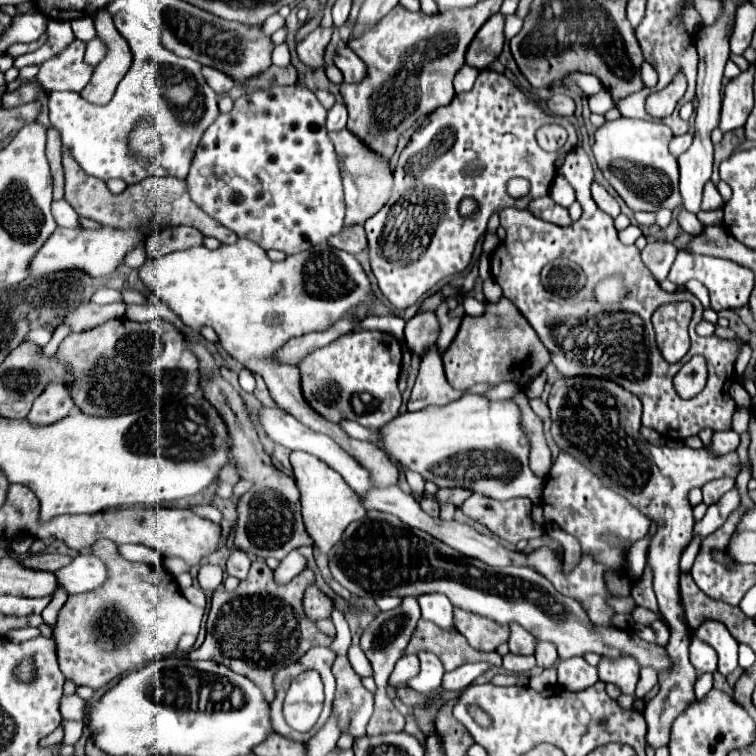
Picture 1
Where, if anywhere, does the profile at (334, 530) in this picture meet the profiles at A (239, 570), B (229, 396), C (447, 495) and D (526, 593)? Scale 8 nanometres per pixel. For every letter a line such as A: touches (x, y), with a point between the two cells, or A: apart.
A: apart
B: touches (301, 512)
C: apart
D: touches (342, 532)

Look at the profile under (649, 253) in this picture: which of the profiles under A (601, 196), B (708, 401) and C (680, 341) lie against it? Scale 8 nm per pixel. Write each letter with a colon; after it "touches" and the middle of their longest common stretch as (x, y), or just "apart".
A: apart
B: touches (648, 267)
C: apart

